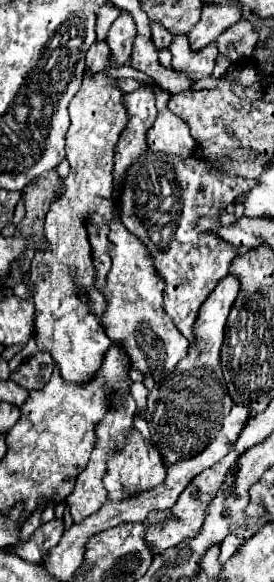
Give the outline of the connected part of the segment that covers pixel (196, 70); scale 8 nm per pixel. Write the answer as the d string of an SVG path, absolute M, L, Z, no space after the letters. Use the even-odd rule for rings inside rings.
M177 34L169 46L173 54L173 70L187 74L191 80L201 80L213 72L215 58L219 56L217 44L209 44L201 50L191 50L187 34Z

